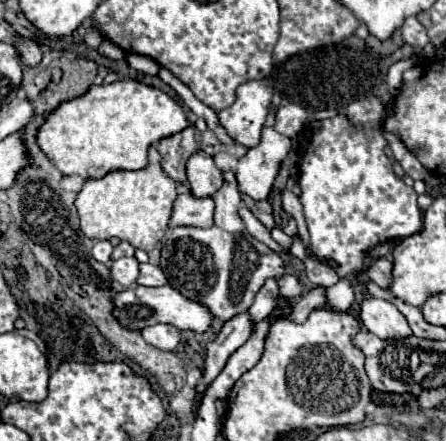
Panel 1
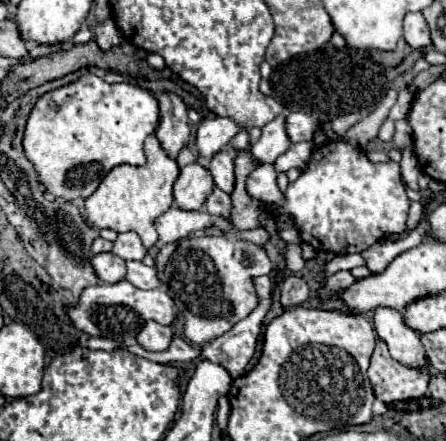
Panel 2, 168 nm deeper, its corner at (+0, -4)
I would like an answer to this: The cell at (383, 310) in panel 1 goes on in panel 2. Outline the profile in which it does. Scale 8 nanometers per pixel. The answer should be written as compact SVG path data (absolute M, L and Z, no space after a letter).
M379 307L373 315L373 325L377 335L389 345L393 359L415 369L425 369L429 365L425 359L425 347L421 347L419 333L405 325L399 311Z

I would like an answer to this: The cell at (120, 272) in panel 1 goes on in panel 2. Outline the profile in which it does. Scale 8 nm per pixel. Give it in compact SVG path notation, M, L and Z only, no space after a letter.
M101 253L101 255L91 255L93 271L103 283L117 283L125 279L127 267L125 261L113 253Z

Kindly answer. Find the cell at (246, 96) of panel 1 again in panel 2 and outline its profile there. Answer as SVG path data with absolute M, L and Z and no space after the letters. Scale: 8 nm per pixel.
M207 117L197 129L197 153L199 159L211 159L213 153L221 151L241 129L247 129L251 135L251 145L257 143L261 129L257 127L241 127L233 119L227 117Z

